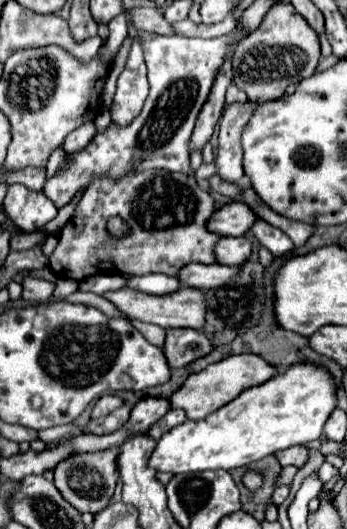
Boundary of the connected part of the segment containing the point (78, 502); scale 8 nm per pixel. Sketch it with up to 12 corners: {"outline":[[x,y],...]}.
{"outline":[[118,448],[78,454],[54,484],[78,512],[108,506]]}

